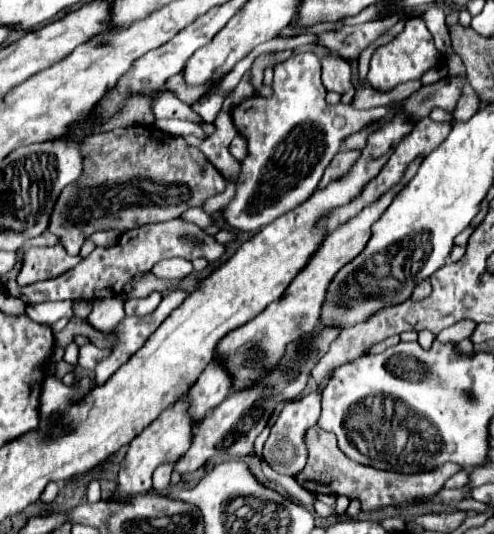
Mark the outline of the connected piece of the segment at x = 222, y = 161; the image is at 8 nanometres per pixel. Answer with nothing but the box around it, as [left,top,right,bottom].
[186,111,240,177]

